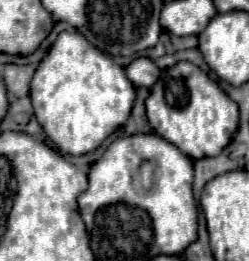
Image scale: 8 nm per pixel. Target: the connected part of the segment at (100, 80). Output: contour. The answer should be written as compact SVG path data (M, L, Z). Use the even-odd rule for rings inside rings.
M78 31L58 35L30 85L34 115L62 155L84 155L100 147L106 137L126 123L135 97L136 88L126 81L124 69L106 53L94 49Z

